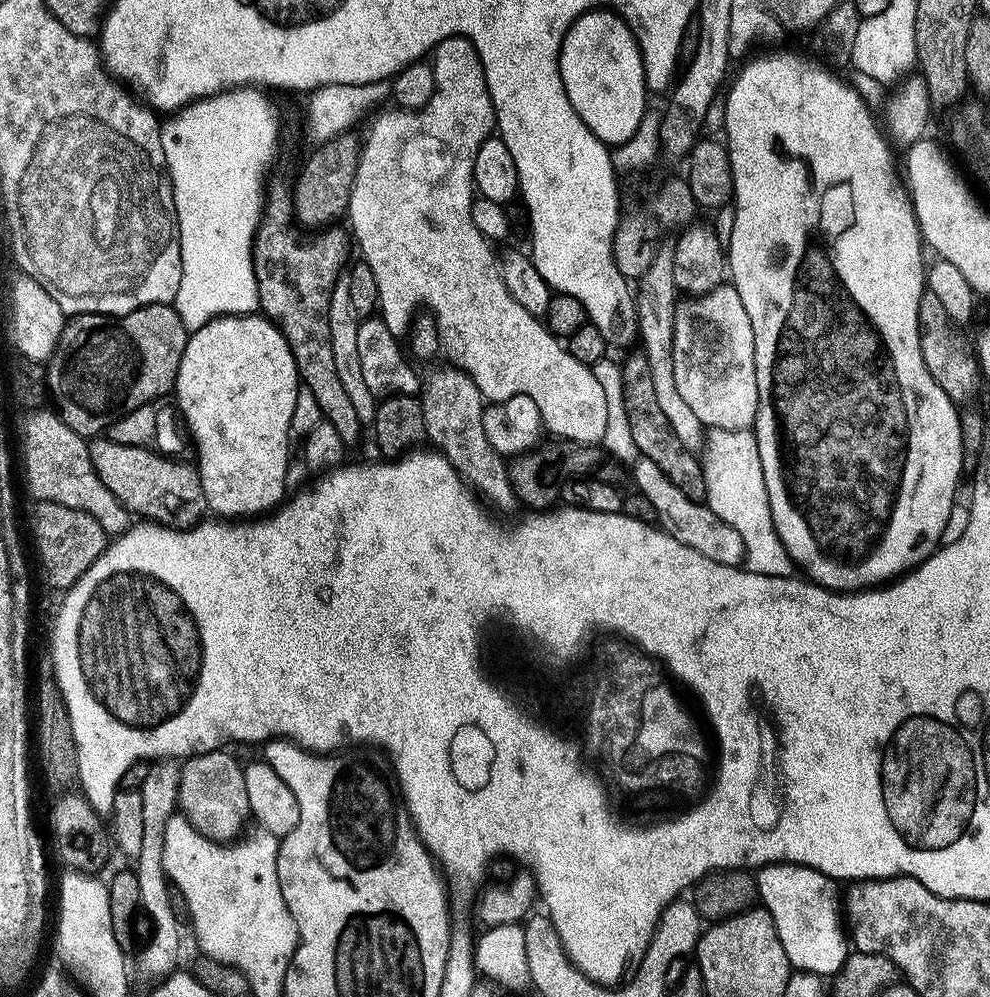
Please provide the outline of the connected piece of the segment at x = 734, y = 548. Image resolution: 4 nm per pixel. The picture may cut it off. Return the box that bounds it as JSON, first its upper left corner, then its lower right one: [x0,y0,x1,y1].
[631,458,744,568]

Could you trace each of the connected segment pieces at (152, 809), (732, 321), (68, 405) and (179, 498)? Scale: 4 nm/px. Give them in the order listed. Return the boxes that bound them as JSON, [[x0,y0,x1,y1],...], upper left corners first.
[[134,758,181,979],[674,282,758,430],[46,304,190,438],[88,438,208,528]]

